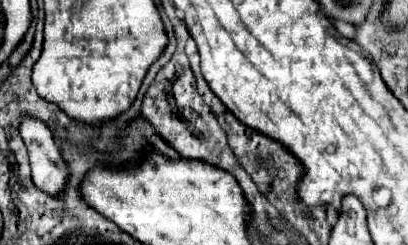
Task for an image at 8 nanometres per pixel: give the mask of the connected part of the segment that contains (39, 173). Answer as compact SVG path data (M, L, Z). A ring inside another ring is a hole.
M25 116L19 124L19 134L29 150L33 182L51 196L59 194L69 170L49 126L41 120L35 120L33 116Z

